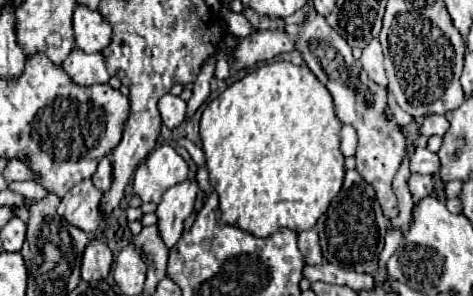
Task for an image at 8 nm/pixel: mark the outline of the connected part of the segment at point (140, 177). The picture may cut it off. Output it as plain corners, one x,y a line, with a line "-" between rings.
159,145
149,153
149,157
139,163
133,175
133,191
141,197
141,201
159,203
165,189
187,179
189,167
185,159
171,147

